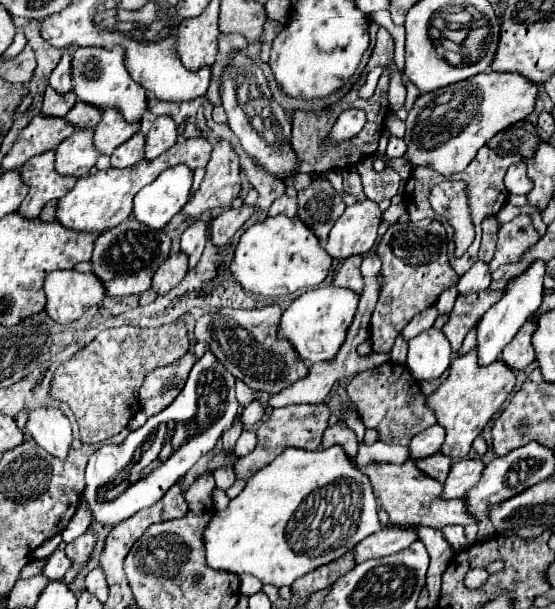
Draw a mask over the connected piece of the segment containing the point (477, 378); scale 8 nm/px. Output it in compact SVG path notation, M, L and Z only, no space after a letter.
M475 349L455 359L451 363L449 377L439 385L435 393L427 397L427 405L429 409L433 407L437 425L445 429L445 441L441 445L441 453L451 459L463 459L471 451L471 443L475 441L475 437L481 435L487 421L499 411L499 407L511 393L513 385L515 385L515 373L507 365L495 361L487 367L479 367Z

